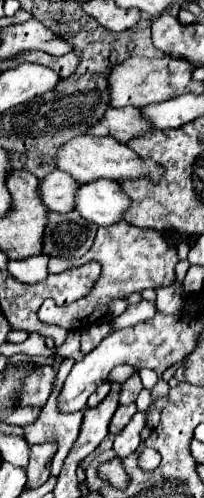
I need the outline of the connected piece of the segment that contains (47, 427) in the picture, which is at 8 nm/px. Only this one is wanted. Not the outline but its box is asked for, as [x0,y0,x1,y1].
[24,398,83,476]

